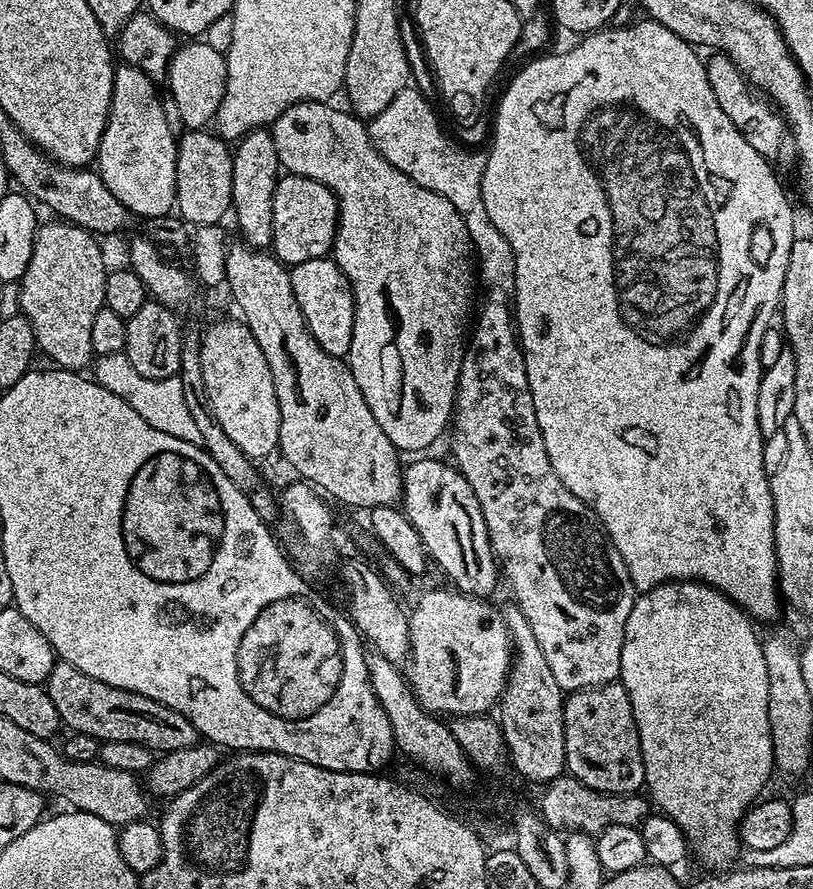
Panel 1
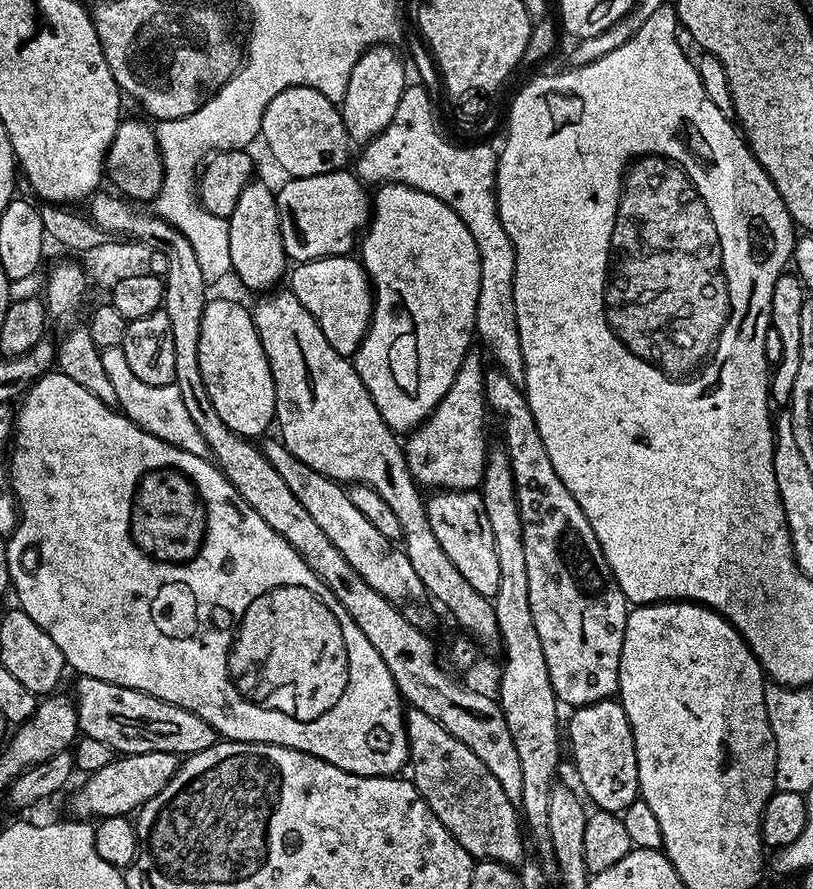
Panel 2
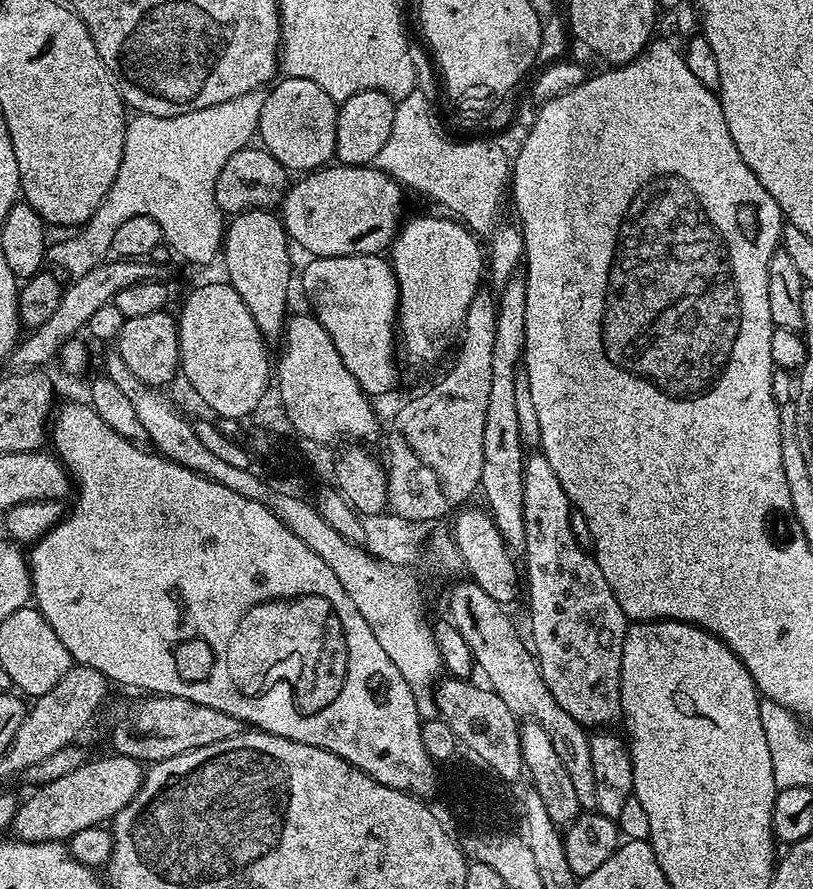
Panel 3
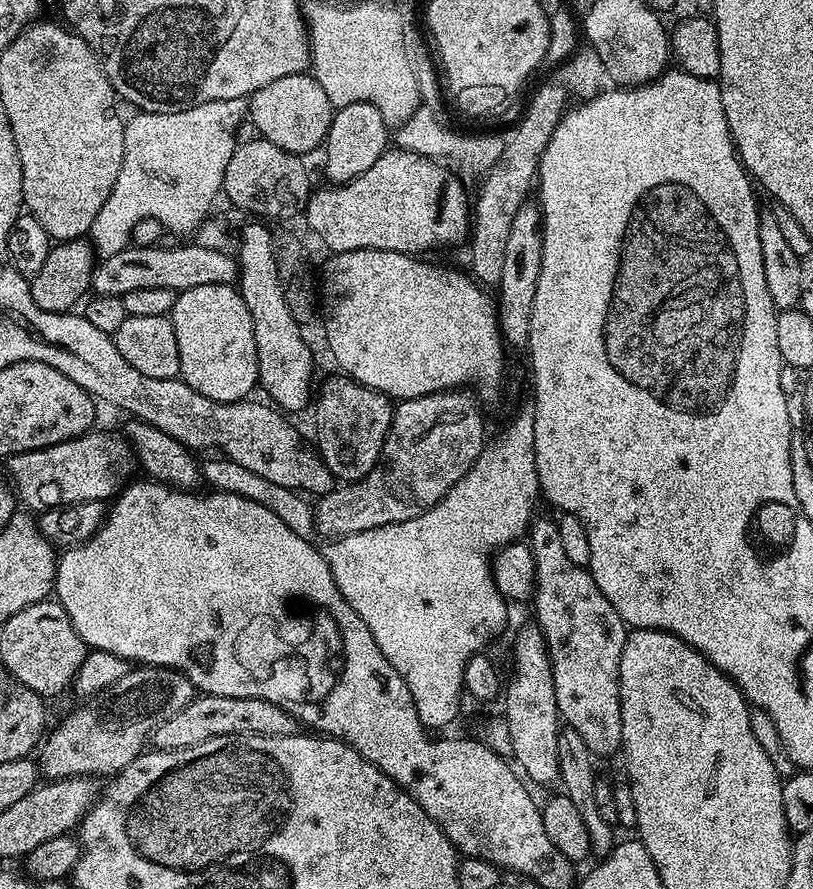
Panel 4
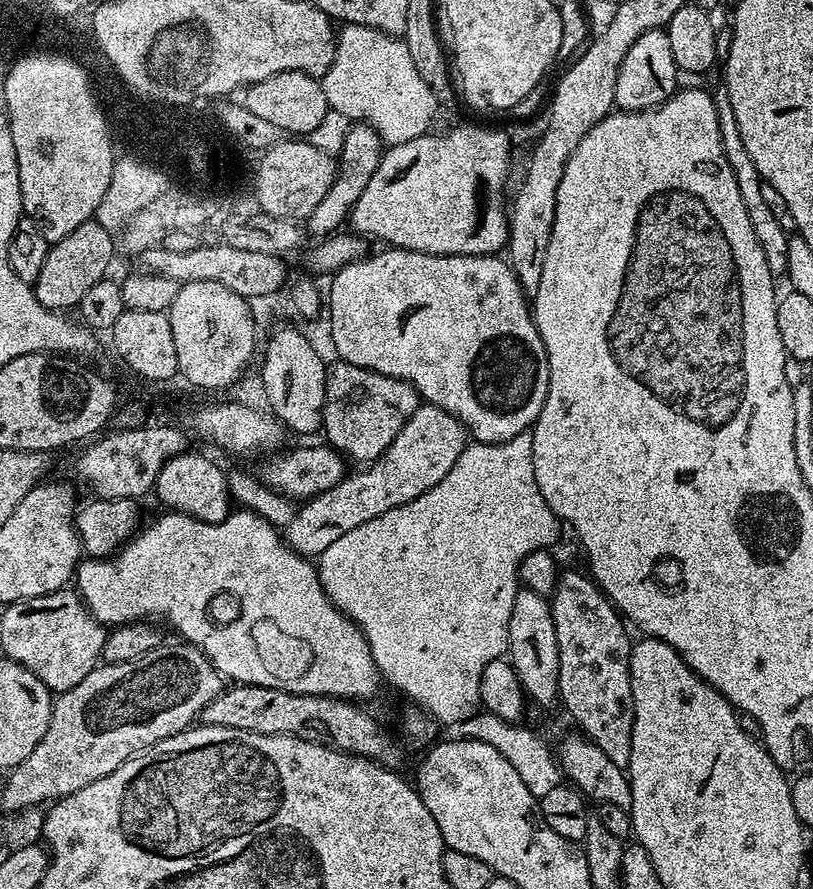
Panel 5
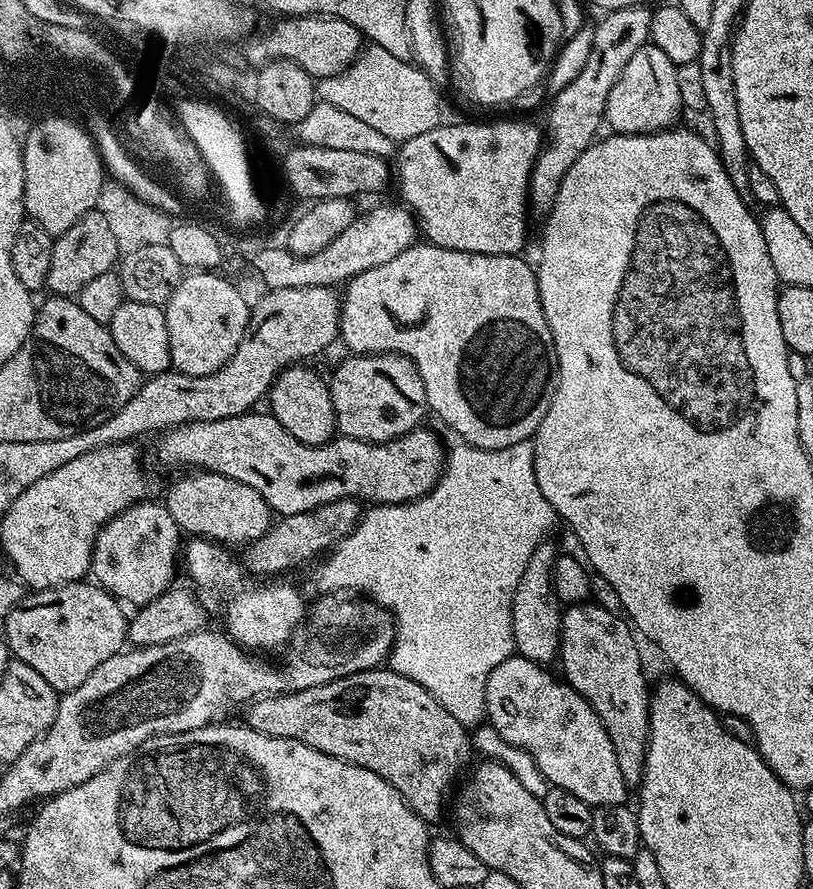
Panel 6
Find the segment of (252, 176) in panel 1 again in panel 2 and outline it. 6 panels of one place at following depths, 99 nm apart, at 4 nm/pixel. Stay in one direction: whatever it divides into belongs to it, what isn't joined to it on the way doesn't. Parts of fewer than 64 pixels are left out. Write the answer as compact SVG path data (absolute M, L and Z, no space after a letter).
M259 178L253 179L244 187L242 194L238 194L238 206L234 206L226 219L230 230L230 262L234 276L255 294L275 289L283 276L285 279L290 261L284 252L274 188L263 184Z

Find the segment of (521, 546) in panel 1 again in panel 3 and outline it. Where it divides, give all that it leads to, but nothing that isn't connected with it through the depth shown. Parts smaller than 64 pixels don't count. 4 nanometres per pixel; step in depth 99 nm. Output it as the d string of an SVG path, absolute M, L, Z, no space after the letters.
M542 454L532 455L529 455L524 462L526 546L522 553L522 560L524 559L528 563L528 572L526 568L526 596L528 592L528 612L532 615L532 640L530 636L530 644L534 649L534 655L540 665L542 678L546 682L550 694L554 694L554 702L558 702L558 706L562 706L562 710L566 710L566 714L570 714L570 718L574 718L580 724L583 724L585 729L604 730L609 726L616 726L612 724L619 725L624 715L624 711L622 710L622 694L620 693L620 671L622 670L622 646L630 627L630 621L624 615L622 606L618 606L618 598L614 598L614 590L610 590L610 582L606 582L606 578L598 566L595 555L587 547L584 549L576 545L576 532L572 529L574 509L572 503L568 500L566 490L562 490L562 482L558 482L558 474L554 474L553 468L550 467L550 462L546 462L546 458Z

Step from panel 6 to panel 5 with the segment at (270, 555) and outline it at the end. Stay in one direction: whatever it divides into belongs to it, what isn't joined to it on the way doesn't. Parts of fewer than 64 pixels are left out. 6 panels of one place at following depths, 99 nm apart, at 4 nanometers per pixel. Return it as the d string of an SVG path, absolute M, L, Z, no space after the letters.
M424 402L398 430L394 442L390 442L387 452L367 465L365 472L345 475L330 490L305 500L299 505L300 513L293 515L286 525L286 543L300 556L318 558L329 551L350 530L394 510L406 502L414 502L422 494L429 492L458 462L466 443L466 429L459 420L438 406Z

